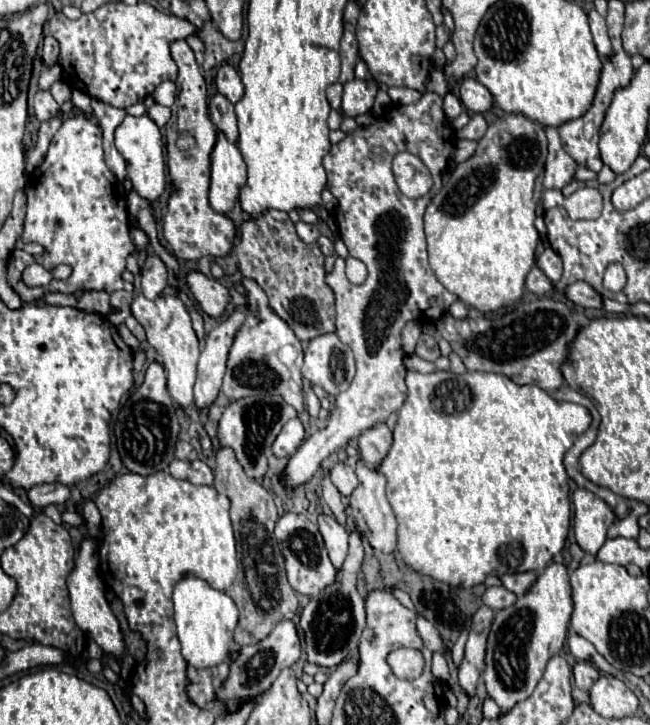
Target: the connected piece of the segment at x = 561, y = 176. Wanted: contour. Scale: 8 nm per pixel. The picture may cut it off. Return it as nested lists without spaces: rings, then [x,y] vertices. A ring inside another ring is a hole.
[[[553,127],[545,129],[547,133],[547,141],[549,141],[549,155],[547,155],[547,163],[545,163],[545,189],[563,189],[565,183],[573,181],[577,163],[565,153],[561,141],[559,141],[559,133]]]

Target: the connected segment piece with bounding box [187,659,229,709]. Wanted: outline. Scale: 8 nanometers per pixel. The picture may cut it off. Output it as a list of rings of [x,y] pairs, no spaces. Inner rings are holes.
[[[229,659],[213,669],[187,667],[187,675],[191,679],[191,685],[187,687],[189,699],[201,709],[215,709],[217,703],[213,703],[213,691],[217,691],[217,687],[221,687],[221,679],[229,675]]]

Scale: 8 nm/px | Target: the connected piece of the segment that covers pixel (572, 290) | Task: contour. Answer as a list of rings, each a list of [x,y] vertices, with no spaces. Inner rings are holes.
[[[585,281],[569,285],[567,287],[567,299],[571,299],[575,305],[581,305],[581,307],[593,307],[593,309],[601,309],[603,307],[601,293],[595,291]]]

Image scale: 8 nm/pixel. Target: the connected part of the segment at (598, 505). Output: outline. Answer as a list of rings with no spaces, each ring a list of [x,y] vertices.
[[[575,489],[573,507],[575,507],[573,515],[575,539],[585,553],[595,555],[601,543],[605,543],[607,529],[617,521],[617,517],[603,499],[599,499],[587,489]]]

